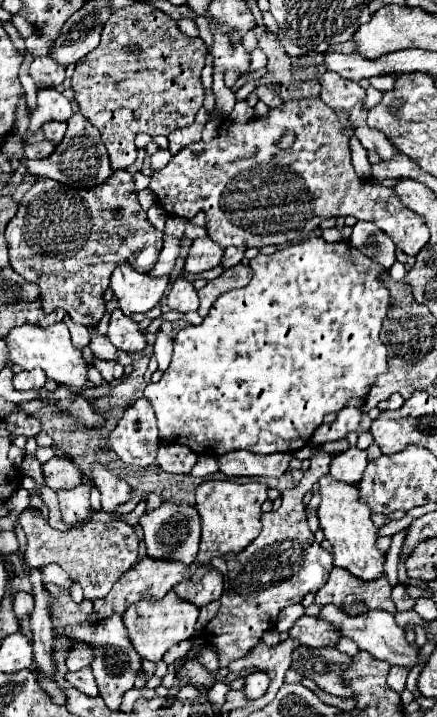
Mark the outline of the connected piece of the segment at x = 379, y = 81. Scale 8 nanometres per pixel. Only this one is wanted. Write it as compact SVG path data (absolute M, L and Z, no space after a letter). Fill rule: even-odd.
M391 75L372 77L369 82L380 91L388 91L394 87L394 77Z

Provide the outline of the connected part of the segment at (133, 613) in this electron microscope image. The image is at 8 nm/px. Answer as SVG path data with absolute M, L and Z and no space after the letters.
M168 591L162 599L152 599L144 597L136 603L132 603L124 613L122 621L128 629L128 637L132 641L132 647L142 659L148 661L160 661L162 655L176 643L192 637L194 633L194 623L198 619L198 607L192 605L190 601L182 601L176 597L174 591Z

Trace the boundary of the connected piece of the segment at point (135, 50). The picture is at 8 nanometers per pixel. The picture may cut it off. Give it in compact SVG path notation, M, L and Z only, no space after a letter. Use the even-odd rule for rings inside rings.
M134 3L134 5L128 5L128 7L122 7L122 9L114 11L114 13L110 15L110 19L108 19L106 25L104 25L100 45L98 45L92 53L88 53L82 61L76 63L76 69L74 69L74 75L72 75L72 89L74 89L74 101L78 103L82 115L100 131L102 143L104 143L106 149L108 149L110 165L112 165L114 171L116 171L116 169L126 169L128 165L134 163L134 151L136 151L136 147L134 147L134 135L136 135L138 131L144 131L144 133L150 133L150 135L168 135L170 131L188 127L188 125L194 121L194 117L196 117L196 113L198 113L198 109L202 107L202 101L204 101L204 87L202 87L202 79L200 79L202 67L206 65L206 51L204 51L204 47L206 47L206 43L204 43L200 37L188 37L188 35L184 35L184 33L180 31L178 23L176 23L172 17L168 17L166 13L162 13L160 9L156 9L156 7L152 7L152 5Z

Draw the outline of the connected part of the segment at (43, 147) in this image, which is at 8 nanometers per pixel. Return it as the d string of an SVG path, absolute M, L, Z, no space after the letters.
M24 141L24 155L30 157L30 159L48 157L52 151L54 151L54 147L50 145L50 141L42 141L42 143L36 143L36 145L30 145L30 143Z

